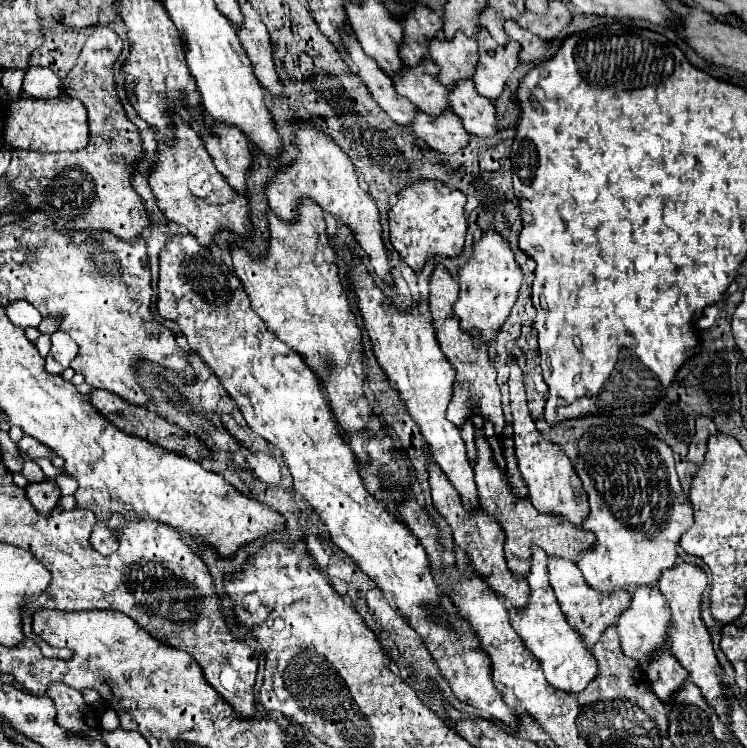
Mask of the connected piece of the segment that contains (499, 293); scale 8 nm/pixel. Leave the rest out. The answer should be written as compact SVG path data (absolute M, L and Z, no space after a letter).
M485 232L479 242L475 242L473 258L459 272L461 294L455 302L455 316L461 328L473 336L475 346L487 346L499 334L511 308L517 300L519 288L523 284L523 272L513 258L509 244L495 232Z

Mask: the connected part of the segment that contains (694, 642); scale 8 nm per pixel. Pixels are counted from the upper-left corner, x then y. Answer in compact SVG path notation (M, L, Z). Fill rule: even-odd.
M679 562L675 570L667 570L659 578L659 590L665 596L675 620L675 628L671 628L671 652L677 658L677 662L689 672L691 682L701 688L703 698L715 710L715 714L727 716L729 704L727 704L727 696L725 696L727 692L723 684L723 668L717 662L711 644L711 634L701 618L701 602L703 602L705 588L707 588L707 574L699 566L685 564L685 562Z

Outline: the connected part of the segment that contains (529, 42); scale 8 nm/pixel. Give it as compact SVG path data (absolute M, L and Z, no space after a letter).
M507 22L505 28L507 28L509 38L511 38L511 40L517 40L517 42L521 44L521 48L523 48L521 54L519 54L521 62L537 62L537 60L547 52L547 48L549 48L549 44L551 44L549 40L541 40L539 36L527 32L527 30L521 28L517 22Z

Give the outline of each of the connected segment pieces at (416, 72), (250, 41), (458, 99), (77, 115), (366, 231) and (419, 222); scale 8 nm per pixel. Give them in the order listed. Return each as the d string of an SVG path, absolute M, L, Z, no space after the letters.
M427 58L419 68L405 68L403 76L393 78L395 90L409 98L421 112L439 118L445 110L449 110L449 92L437 80L439 66Z
M243 2L243 16L245 16L245 24L243 28L237 30L237 34L255 68L255 76L267 88L269 94L283 96L283 82L279 80L277 70L275 70L269 32L265 24L261 22L259 14L255 14L251 4L247 2Z
M463 80L463 84L451 92L451 110L459 114L467 132L473 136L493 136L499 130L495 102L481 96L471 80Z
M65 92L51 100L37 98L21 98L9 104L9 114L5 120L5 142L13 148L21 150L37 150L37 152L73 152L81 150L89 144L89 124L85 106L67 96Z
M297 122L293 126L295 134L297 134L297 150L299 150L299 158L285 170L281 170L271 184L267 186L265 194L269 200L271 210L283 220L283 222L291 222L295 220L297 208L301 198L311 198L313 202L317 202L325 212L329 212L333 218L341 220L351 232L353 238L357 240L357 244L365 250L365 254L369 256L369 262L375 270L375 274L389 286L393 286L393 278L391 278L391 266L387 260L387 248L381 240L381 222L379 222L379 210L373 202L373 198L359 186L357 176L355 176L355 168L349 160L349 156L335 146L333 140L329 140L321 128L317 128L313 122L305 124L305 122Z
M417 182L399 192L397 204L389 212L391 244L399 252L401 260L413 270L419 272L433 256L455 258L463 252L467 220L463 208L467 198L459 190L451 190L441 182Z

